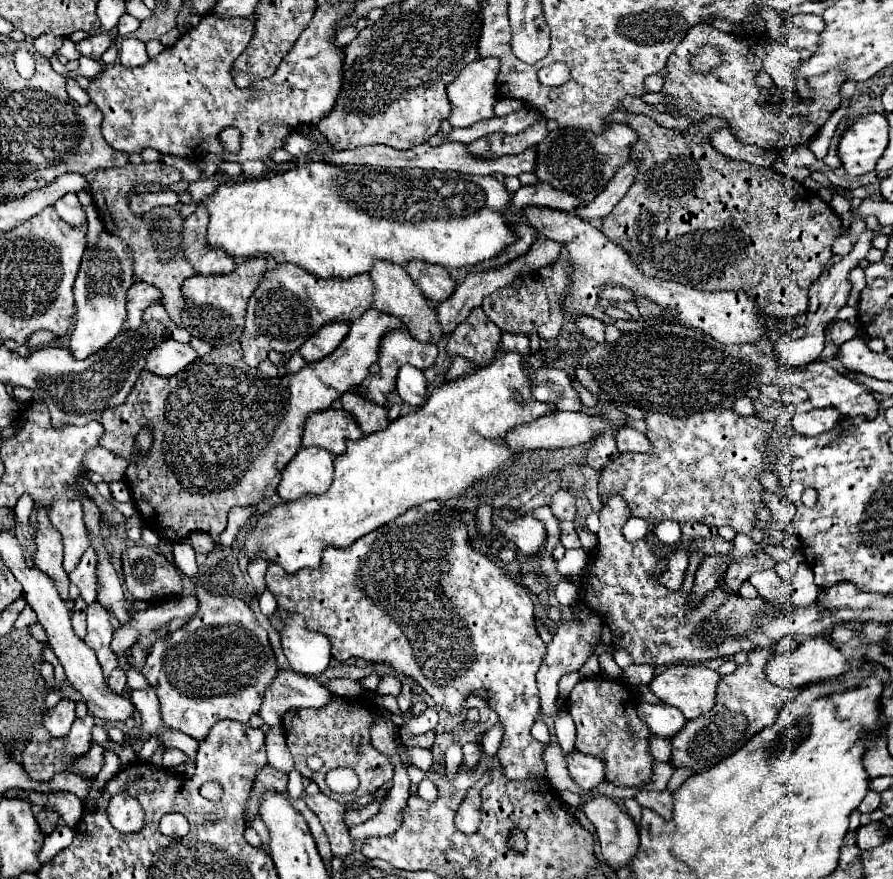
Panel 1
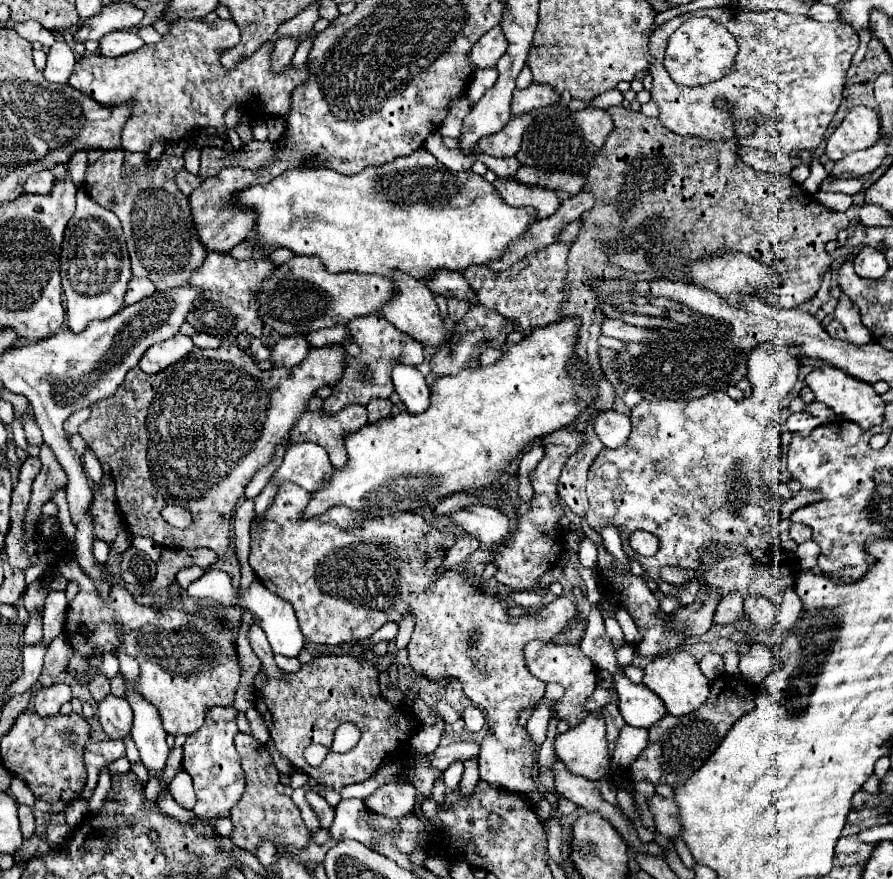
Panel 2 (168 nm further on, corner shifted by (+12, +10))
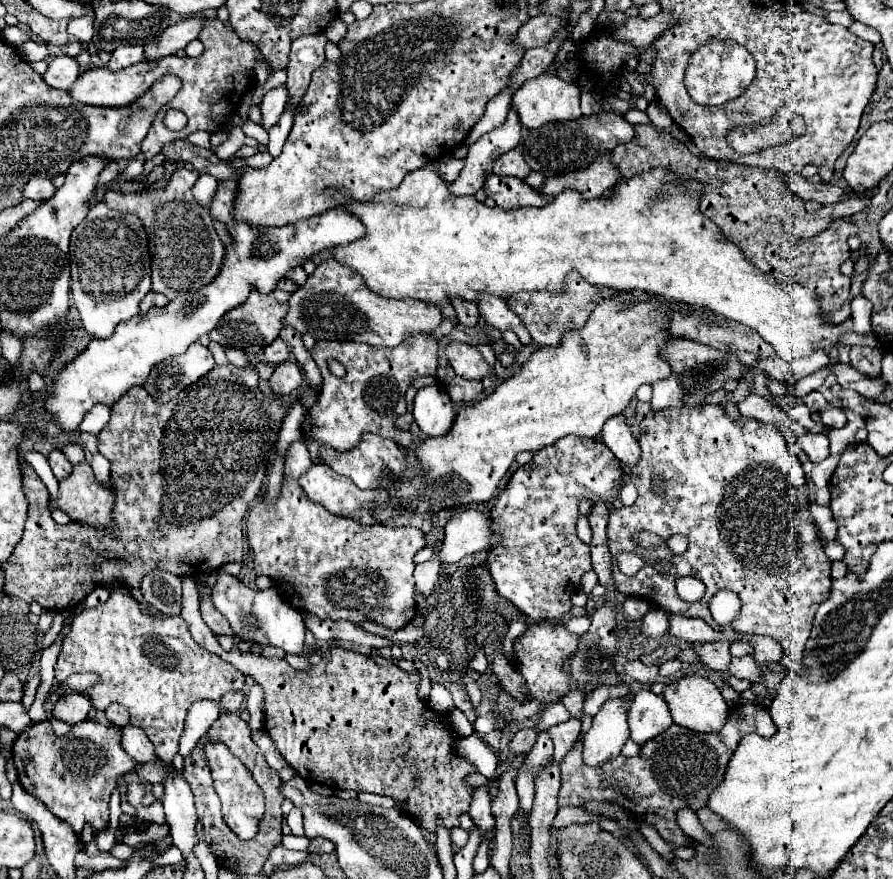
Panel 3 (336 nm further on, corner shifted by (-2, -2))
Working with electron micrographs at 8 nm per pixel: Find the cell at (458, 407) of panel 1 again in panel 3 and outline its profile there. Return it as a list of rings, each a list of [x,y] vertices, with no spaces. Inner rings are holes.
[[[622,298],[602,300],[590,314],[584,328],[568,332],[558,346],[538,348],[520,368],[520,372],[496,386],[492,394],[472,404],[460,406],[450,434],[426,438],[416,446],[414,456],[418,460],[420,472],[412,478],[398,478],[390,470],[386,470],[386,486],[380,486],[380,490],[394,494],[400,506],[404,506],[404,512],[412,514],[434,514],[446,508],[454,508],[458,504],[462,506],[472,502],[488,502],[494,496],[500,480],[508,472],[510,464],[514,462],[516,454],[524,450],[536,452],[568,434],[580,438],[596,438],[604,422],[610,416],[620,414],[630,404],[642,384],[654,384],[656,380],[670,376],[668,362],[658,356],[658,348],[668,338],[672,338],[664,330],[668,318],[656,312],[660,306],[658,298],[652,298],[650,302],[638,302],[628,308],[620,308],[620,302]]]

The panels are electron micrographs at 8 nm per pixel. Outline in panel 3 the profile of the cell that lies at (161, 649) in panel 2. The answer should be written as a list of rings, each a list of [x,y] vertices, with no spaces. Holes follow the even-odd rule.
[[[112,592],[110,598],[98,606],[76,614],[68,636],[64,638],[62,652],[54,666],[56,680],[64,682],[74,672],[96,672],[100,682],[88,690],[94,708],[104,710],[112,702],[122,704],[130,712],[130,724],[142,726],[150,742],[156,746],[156,754],[162,762],[172,762],[178,752],[178,742],[184,732],[184,722],[188,708],[198,700],[220,700],[228,690],[242,690],[246,676],[238,672],[232,664],[226,664],[220,656],[206,652],[190,636],[190,630],[182,618],[160,618],[144,616],[138,602],[126,592]]]

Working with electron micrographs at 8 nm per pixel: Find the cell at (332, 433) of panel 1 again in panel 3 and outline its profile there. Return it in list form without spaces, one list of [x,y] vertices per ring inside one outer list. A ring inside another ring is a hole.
[[[366,432],[360,440],[360,444],[356,448],[352,448],[350,452],[330,450],[326,444],[318,444],[318,440],[314,440],[312,436],[306,436],[306,434],[302,434],[302,442],[308,446],[308,450],[312,454],[312,462],[330,464],[338,474],[348,476],[358,488],[376,488],[378,482],[382,484],[382,470],[384,468],[392,470],[392,474],[396,474],[396,476],[400,476],[406,470],[406,458],[400,452],[398,444],[390,438],[380,438],[372,432]]]

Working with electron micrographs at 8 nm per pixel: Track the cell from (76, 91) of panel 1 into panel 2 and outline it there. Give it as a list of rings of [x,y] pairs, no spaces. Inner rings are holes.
[[[54,42],[48,56],[46,56],[46,66],[44,66],[44,78],[48,82],[58,82],[66,84],[68,76],[72,74],[72,68],[76,64],[74,52],[66,42]]]

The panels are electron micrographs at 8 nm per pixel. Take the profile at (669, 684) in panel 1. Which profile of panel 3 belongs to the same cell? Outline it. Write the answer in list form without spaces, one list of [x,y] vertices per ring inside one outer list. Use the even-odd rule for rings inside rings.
[[[700,674],[682,676],[682,678],[666,684],[662,696],[668,702],[672,720],[678,726],[684,726],[684,728],[690,728],[696,732],[718,732],[724,726],[724,718],[728,714],[728,704],[724,702],[716,684],[710,682],[706,676],[700,676]]]

